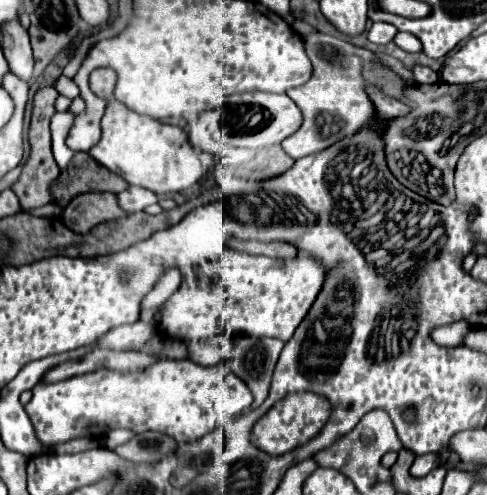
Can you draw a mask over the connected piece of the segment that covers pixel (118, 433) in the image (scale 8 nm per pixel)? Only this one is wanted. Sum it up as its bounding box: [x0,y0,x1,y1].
[104,430,134,450]

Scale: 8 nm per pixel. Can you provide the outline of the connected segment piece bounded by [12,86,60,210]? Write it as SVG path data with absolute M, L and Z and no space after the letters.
M52 86L40 88L34 94L34 106L32 106L32 120L30 120L30 130L28 130L28 142L30 142L30 156L22 166L20 178L12 184L12 190L20 198L20 206L24 210L30 210L34 206L46 206L50 204L52 196L48 192L52 180L60 174L58 164L52 158L52 146L50 146L50 118L54 114L54 100L58 98L58 92Z

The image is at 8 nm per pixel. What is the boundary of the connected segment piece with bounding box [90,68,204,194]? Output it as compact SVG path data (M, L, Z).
M96 68L90 74L90 88L96 96L106 100L106 114L102 118L102 140L90 148L96 162L122 176L132 186L148 188L156 194L180 192L196 184L204 176L204 166L198 160L198 150L188 142L182 128L162 124L154 118L142 116L112 98L112 86L116 72L110 68Z

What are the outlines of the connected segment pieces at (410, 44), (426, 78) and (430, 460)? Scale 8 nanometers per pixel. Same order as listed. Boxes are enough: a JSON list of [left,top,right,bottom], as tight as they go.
[[394,32,422,52],[412,66,438,84],[410,454,440,478]]

